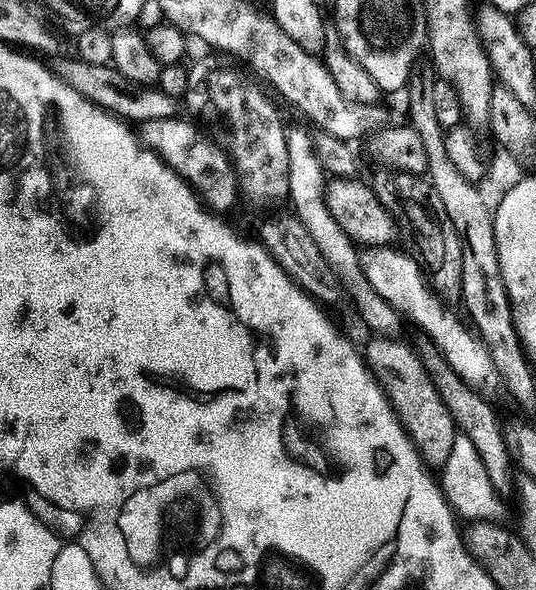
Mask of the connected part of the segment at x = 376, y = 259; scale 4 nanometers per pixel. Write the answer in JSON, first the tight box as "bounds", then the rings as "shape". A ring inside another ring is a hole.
{"bounds":[362,244,492,378],"shape":[[[391,244],[372,246],[362,255],[363,271],[369,284],[373,284],[373,288],[377,288],[377,292],[381,292],[381,296],[385,296],[385,300],[389,300],[389,304],[393,304],[400,314],[406,316],[410,321],[412,318],[419,325],[418,329],[422,333],[433,336],[437,348],[441,348],[441,352],[449,360],[449,364],[462,378],[481,377],[492,365],[482,339],[472,333],[468,323],[462,317],[459,319],[457,315],[450,314],[439,303],[439,298],[433,291],[427,290],[426,284],[423,283],[424,271],[421,269],[420,263],[418,261],[415,263],[409,255],[402,254],[393,247],[394,245]]]}

